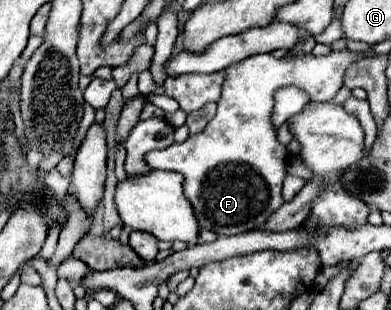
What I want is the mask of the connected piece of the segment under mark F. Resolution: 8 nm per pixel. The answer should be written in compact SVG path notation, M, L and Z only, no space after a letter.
M332 50L324 56L298 56L298 58L274 58L272 54L256 54L250 58L244 58L242 62L236 62L224 70L226 80L222 84L222 96L218 100L218 112L216 116L208 122L206 130L202 134L190 136L182 144L172 144L164 150L150 152L146 156L148 166L156 170L172 170L184 174L184 194L192 202L196 218L202 228L214 230L216 234L232 236L232 234L242 234L248 230L258 228L260 224L266 222L268 214L272 210L280 208L284 204L282 200L282 180L286 176L286 160L288 152L286 148L278 142L276 130L270 124L270 112L272 112L272 94L280 86L300 86L310 94L312 102L328 102L336 96L336 92L344 84L346 70L350 64L358 62L364 58L364 52L352 52L352 50Z

